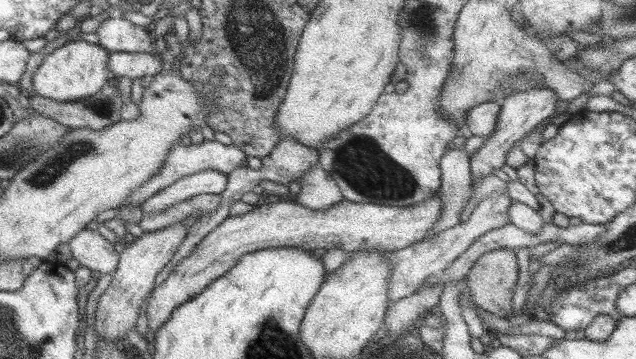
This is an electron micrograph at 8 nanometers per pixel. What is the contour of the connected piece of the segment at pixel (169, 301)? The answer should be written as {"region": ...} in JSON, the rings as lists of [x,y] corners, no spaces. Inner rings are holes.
{"region":[[[438,192],[407,207],[355,203],[345,199],[323,209],[305,208],[294,200],[256,204],[251,211],[241,216],[226,217],[205,234],[191,254],[175,264],[167,277],[152,290],[151,298],[145,308],[147,330],[155,334],[175,307],[199,295],[207,284],[227,272],[227,269],[235,265],[235,261],[243,254],[277,247],[298,248],[318,254],[333,248],[345,252],[359,249],[383,249],[386,252],[393,252],[425,238],[427,230],[431,230],[431,226],[437,222],[439,216],[441,216],[441,199]]]}

